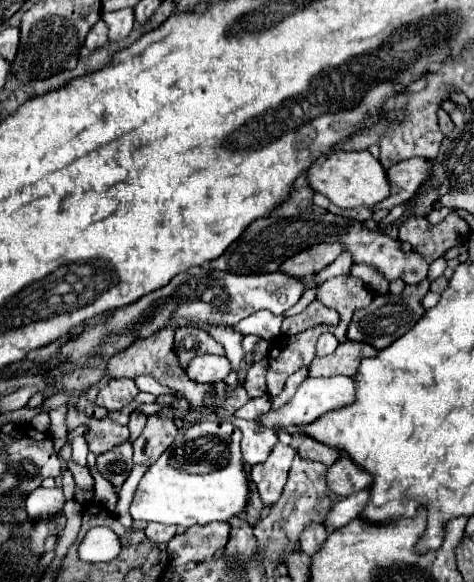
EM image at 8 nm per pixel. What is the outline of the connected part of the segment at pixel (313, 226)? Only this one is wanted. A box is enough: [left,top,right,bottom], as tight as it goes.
[210,211,428,283]

